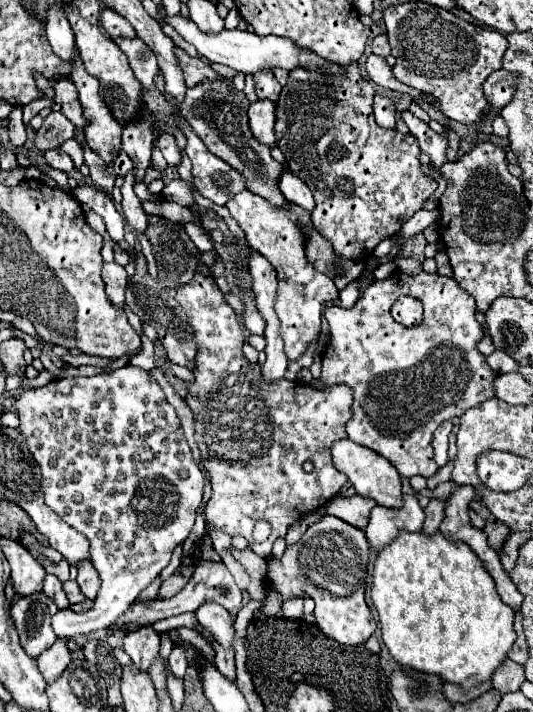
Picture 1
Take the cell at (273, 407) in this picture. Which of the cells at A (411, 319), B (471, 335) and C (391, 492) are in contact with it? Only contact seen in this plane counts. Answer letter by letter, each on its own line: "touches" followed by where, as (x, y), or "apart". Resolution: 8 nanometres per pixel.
A: apart
B: touches (350, 405)
C: touches (333, 460)

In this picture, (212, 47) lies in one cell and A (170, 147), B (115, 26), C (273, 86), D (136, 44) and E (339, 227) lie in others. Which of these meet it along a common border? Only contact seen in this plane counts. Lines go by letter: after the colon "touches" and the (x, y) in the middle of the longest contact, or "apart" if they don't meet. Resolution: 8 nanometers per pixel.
A: apart
B: apart
C: touches (262, 69)
D: apart
E: touches (319, 68)

